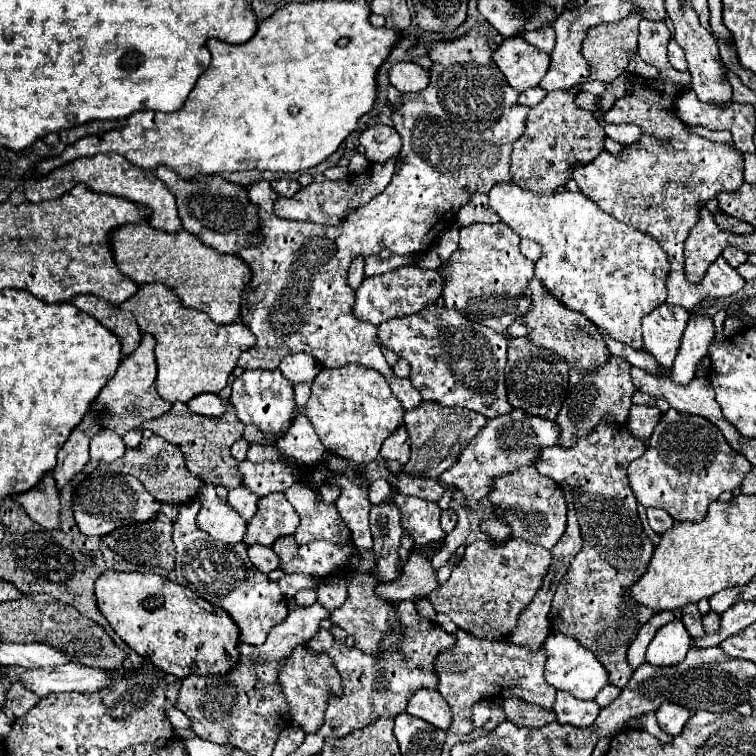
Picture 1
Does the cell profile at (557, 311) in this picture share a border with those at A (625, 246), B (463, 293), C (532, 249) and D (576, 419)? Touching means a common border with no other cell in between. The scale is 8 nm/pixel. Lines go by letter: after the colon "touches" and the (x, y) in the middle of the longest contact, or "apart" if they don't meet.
A: touches (564, 304)
B: touches (531, 298)
C: apart
D: touches (590, 369)

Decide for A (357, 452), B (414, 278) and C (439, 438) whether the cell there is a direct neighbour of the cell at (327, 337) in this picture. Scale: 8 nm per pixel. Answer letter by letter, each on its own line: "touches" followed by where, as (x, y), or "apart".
A: touches (374, 370)
B: touches (358, 317)
C: touches (414, 408)

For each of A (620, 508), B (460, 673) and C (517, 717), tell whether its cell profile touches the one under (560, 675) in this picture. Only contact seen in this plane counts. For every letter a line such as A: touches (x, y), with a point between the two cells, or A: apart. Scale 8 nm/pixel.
A: touches (588, 650)
B: touches (543, 670)
C: apart

